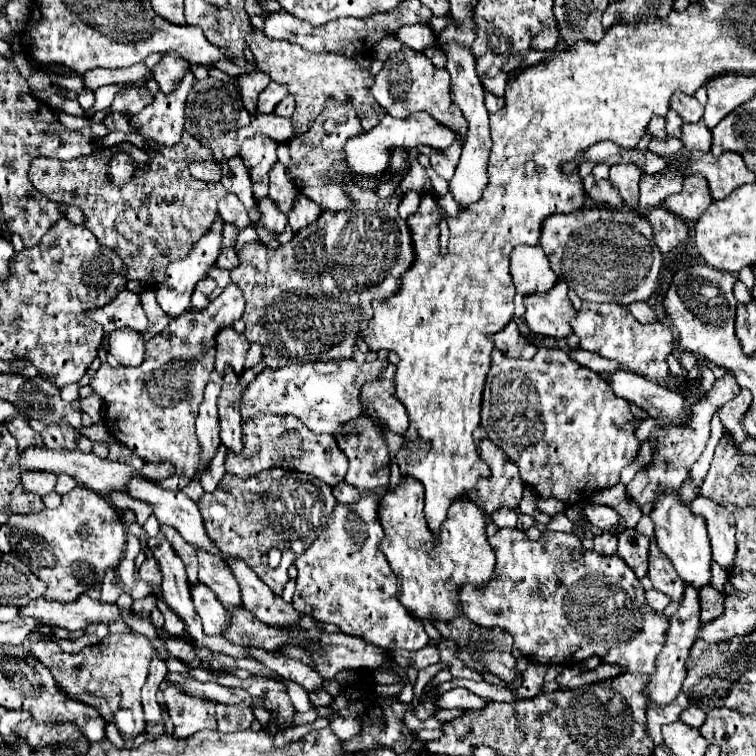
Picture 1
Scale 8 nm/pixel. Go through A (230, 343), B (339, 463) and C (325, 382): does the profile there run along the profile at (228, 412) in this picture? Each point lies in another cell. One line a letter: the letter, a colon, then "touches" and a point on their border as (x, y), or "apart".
A: touches (231, 370)
B: touches (242, 441)
C: touches (239, 405)

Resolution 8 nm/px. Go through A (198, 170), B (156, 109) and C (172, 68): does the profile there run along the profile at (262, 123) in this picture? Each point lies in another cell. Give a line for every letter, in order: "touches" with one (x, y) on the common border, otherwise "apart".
A: apart
B: apart
C: apart

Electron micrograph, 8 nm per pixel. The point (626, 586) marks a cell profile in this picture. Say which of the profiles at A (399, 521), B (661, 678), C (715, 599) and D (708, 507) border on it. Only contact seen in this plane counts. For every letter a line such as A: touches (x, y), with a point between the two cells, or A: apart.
A: touches (475, 583)
B: touches (660, 648)
C: apart
D: apart

